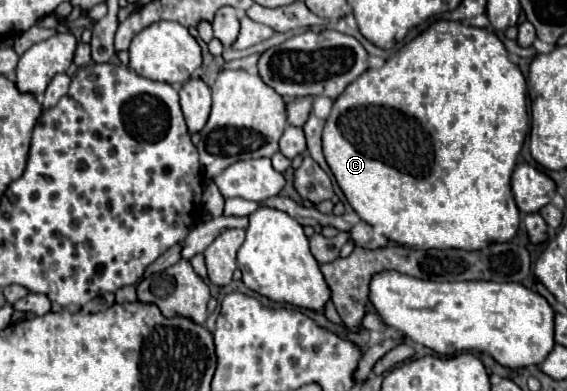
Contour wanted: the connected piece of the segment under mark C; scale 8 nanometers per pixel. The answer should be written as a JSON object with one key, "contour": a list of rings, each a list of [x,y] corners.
{"contour":[[[438,20],[434,22],[424,34],[412,40],[406,48],[402,48],[396,56],[386,60],[382,68],[366,70],[360,74],[336,100],[332,112],[326,120],[322,132],[324,144],[324,158],[342,188],[346,200],[354,208],[354,212],[374,228],[374,232],[384,234],[388,240],[400,246],[416,246],[422,250],[446,250],[446,248],[460,248],[460,250],[482,250],[494,242],[508,242],[516,236],[520,224],[520,212],[516,208],[512,190],[510,190],[510,176],[516,166],[520,148],[524,144],[528,132],[528,104],[526,104],[526,78],[508,60],[508,52],[500,38],[488,30],[464,26],[462,22],[448,22]]]}

